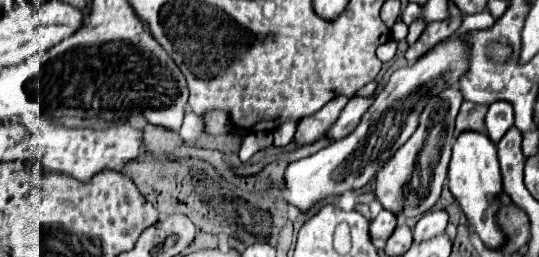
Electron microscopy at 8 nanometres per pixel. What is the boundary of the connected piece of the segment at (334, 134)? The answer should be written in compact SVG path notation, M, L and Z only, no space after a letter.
M379 84L375 94L371 94L371 96L353 96L353 98L349 98L349 102L343 108L339 120L333 124L333 128L327 132L327 136L333 138L333 140L341 140L349 132L353 132L357 128L357 124L361 122L361 116L367 112L367 108L373 104L377 94L381 92L381 88L383 88L383 84Z

